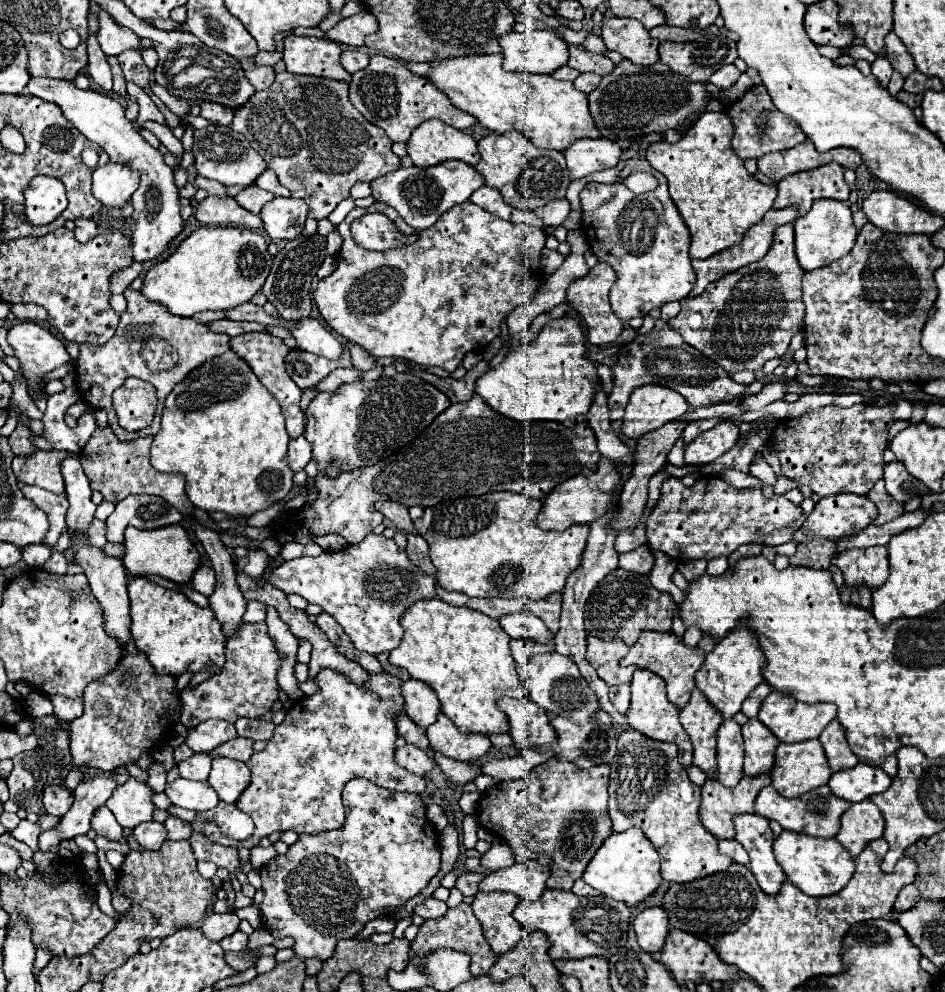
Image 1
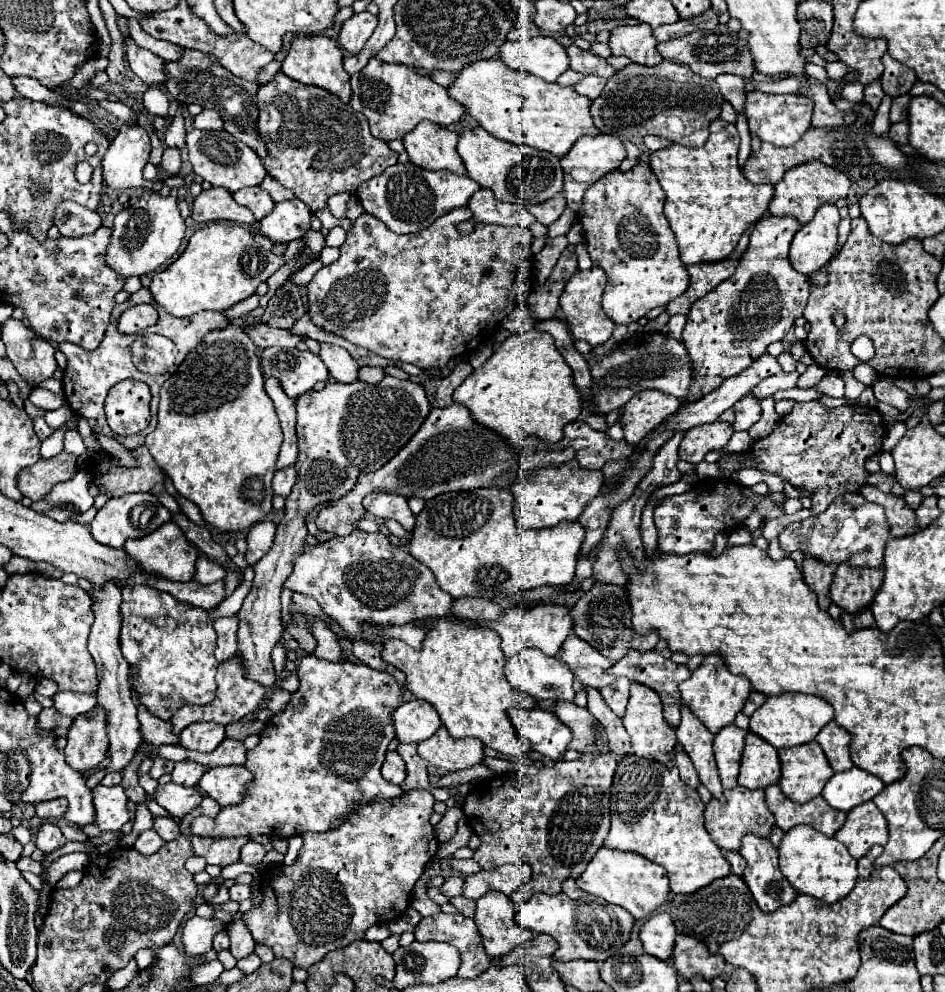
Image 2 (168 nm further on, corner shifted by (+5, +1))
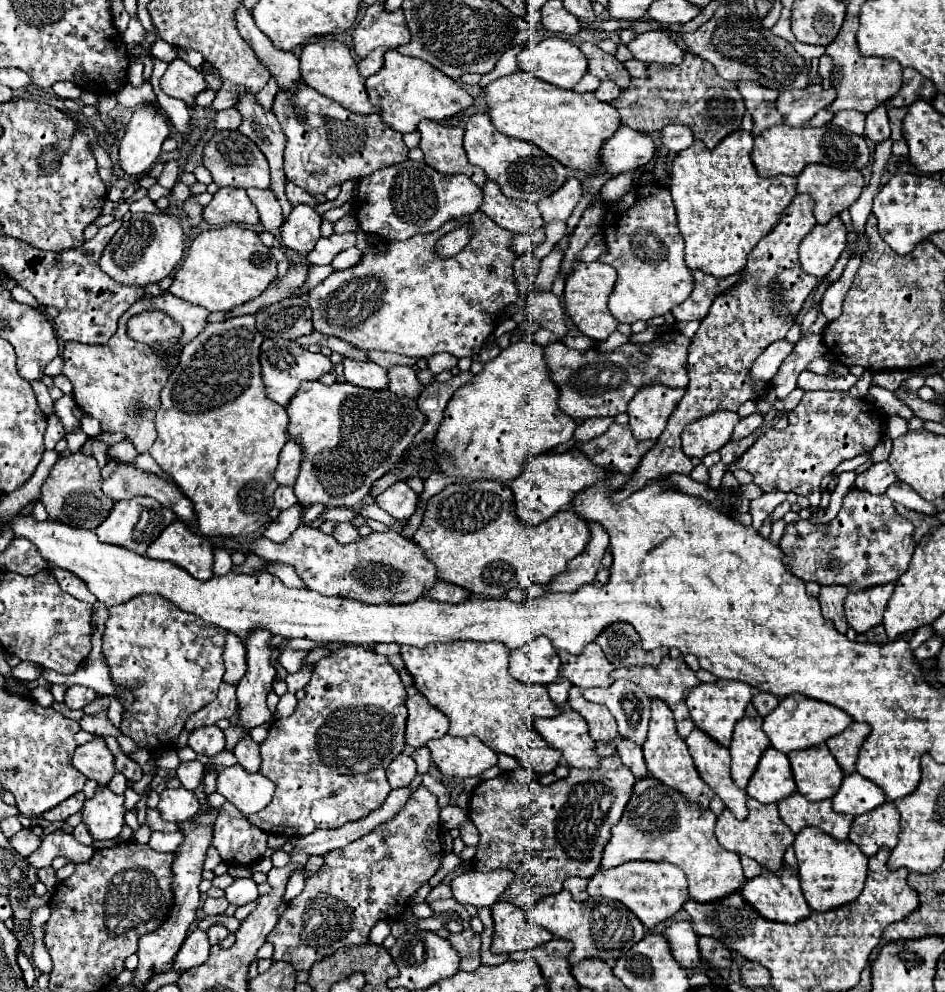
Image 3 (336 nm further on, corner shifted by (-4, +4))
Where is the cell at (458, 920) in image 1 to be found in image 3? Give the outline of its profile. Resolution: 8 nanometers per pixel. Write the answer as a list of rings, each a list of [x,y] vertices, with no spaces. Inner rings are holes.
[[[465,928],[459,934],[449,934],[447,940],[451,942],[451,946],[461,952],[461,966],[459,970],[465,972],[473,972],[481,966],[481,936],[477,932],[473,932],[471,928]]]

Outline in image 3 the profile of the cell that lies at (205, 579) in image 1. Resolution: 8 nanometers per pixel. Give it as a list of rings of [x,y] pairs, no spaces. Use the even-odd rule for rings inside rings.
[[[215,550],[215,562],[213,562],[213,574],[215,576],[225,576],[231,572],[231,554],[227,550]]]

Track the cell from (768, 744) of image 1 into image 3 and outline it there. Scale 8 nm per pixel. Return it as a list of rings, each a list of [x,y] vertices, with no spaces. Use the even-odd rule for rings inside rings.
[[[769,746],[757,764],[757,772],[747,784],[747,794],[763,804],[771,804],[793,794],[795,790],[797,788],[787,754]]]

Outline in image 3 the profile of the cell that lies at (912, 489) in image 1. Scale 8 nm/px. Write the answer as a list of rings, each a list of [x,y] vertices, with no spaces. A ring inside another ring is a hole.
[[[877,462],[865,472],[857,474],[857,488],[863,488],[871,494],[885,494],[887,488],[897,480],[895,472],[891,472],[891,466],[887,462]]]

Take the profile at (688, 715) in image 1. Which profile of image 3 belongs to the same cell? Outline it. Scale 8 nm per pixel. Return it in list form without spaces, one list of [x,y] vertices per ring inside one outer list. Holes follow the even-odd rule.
[[[695,728],[685,738],[689,752],[695,760],[699,776],[713,788],[713,792],[723,800],[723,804],[739,818],[743,820],[747,816],[745,806],[745,790],[739,790],[729,774],[729,748],[723,748],[721,744],[715,744],[711,736],[705,732],[699,732]]]

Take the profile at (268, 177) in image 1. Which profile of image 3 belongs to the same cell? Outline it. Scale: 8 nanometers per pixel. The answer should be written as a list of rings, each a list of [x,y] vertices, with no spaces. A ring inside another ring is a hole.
[[[287,182],[287,184],[285,184],[285,194],[287,194],[287,200],[289,200],[293,206],[297,206],[297,204],[309,204],[309,206],[315,208],[315,206],[319,204],[309,192],[305,192],[303,188],[295,186],[293,182]]]

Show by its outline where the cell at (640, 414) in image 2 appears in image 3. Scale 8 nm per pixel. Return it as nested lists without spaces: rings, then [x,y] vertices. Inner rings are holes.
[[[663,384],[645,386],[643,392],[639,392],[639,396],[635,396],[627,408],[633,436],[639,440],[657,440],[683,394],[685,390],[669,388]]]

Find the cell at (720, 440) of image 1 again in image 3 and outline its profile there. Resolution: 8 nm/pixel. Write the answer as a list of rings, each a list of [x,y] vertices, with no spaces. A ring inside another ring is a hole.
[[[713,412],[703,420],[689,424],[681,434],[683,452],[689,458],[705,458],[711,452],[717,452],[723,444],[731,440],[733,428],[737,426],[739,416],[735,412]]]

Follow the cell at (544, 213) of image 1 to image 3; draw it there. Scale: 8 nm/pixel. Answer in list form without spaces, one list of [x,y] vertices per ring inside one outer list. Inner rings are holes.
[[[569,174],[569,180],[563,184],[563,188],[559,188],[555,194],[543,198],[539,202],[539,210],[543,214],[543,220],[549,224],[549,222],[565,222],[573,208],[577,206],[577,202],[581,200],[583,196],[583,190],[581,190],[581,182]]]

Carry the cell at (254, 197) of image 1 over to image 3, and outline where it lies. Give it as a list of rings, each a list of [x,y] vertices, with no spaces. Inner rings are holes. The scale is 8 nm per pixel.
[[[247,188],[247,194],[251,198],[251,202],[257,206],[259,216],[261,216],[261,224],[265,226],[265,230],[273,232],[281,226],[283,222],[283,212],[279,208],[279,200],[275,200],[273,192],[267,190],[259,190],[259,188]]]

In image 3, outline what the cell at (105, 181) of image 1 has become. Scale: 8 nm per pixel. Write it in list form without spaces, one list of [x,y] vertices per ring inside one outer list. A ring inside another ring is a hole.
[[[153,108],[135,112],[119,142],[119,164],[127,176],[141,176],[151,170],[161,152],[169,126]]]

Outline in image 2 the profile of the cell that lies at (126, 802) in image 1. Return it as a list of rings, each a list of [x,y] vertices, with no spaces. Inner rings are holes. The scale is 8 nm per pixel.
[[[96,785],[92,789],[94,795],[94,825],[106,833],[106,831],[120,831],[126,821],[130,821],[128,813],[128,797],[122,789],[122,785],[116,787],[104,787]]]

